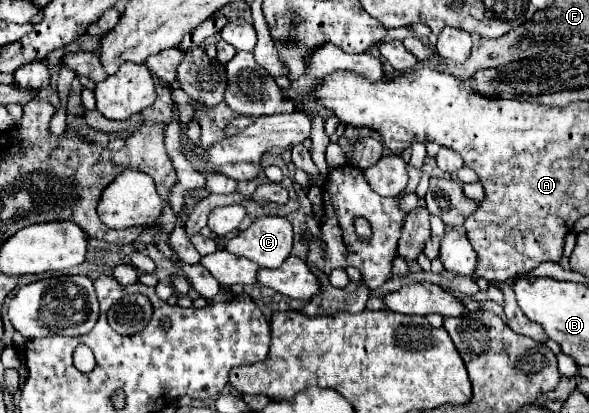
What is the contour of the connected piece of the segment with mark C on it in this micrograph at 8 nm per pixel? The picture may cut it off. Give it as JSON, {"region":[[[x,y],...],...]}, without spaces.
{"region":[[[282,216],[256,218],[226,246],[228,252],[256,262],[260,268],[278,268],[292,250],[292,224]]]}

